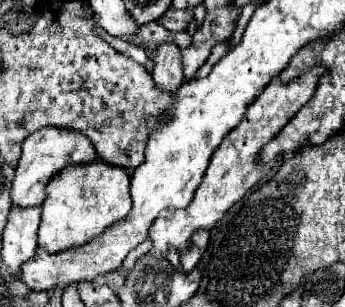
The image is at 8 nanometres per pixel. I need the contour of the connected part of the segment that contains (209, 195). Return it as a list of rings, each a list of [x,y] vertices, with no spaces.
[[[319,66],[319,68],[305,72],[303,76],[295,78],[295,80],[291,80],[287,86],[281,84],[279,78],[273,80],[271,84],[267,84],[267,88],[255,98],[255,102],[249,104],[239,126],[235,126],[223,138],[221,146],[213,152],[205,178],[199,184],[191,204],[185,210],[163,210],[157,216],[155,224],[149,228],[149,240],[153,242],[149,254],[153,258],[157,258],[157,260],[165,258],[171,246],[177,252],[187,250],[189,238],[193,232],[213,230],[217,226],[217,222],[225,216],[225,212],[235,202],[239,202],[247,194],[247,190],[251,190],[273,168],[273,164],[269,164],[267,168],[255,168],[255,152],[259,152],[259,148],[263,148],[263,144],[267,144],[275,134],[279,134],[279,130],[307,104],[307,100],[315,92],[317,80],[323,72],[325,72],[325,68]]]

